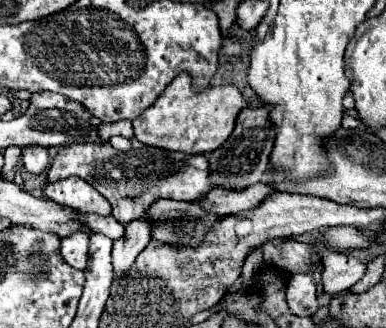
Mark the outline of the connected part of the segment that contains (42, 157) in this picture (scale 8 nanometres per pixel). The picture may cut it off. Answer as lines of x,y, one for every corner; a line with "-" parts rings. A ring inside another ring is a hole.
26,146
22,148
22,162
24,168
32,174
40,174
48,168
50,156
48,156
48,148
44,146

